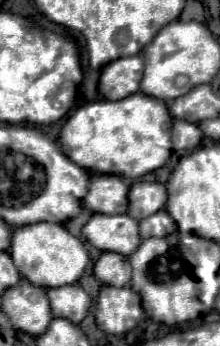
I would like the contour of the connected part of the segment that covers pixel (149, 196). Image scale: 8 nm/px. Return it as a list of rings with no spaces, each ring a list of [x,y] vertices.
[[[138,181],[130,187],[128,199],[128,213],[136,219],[144,219],[166,207],[166,187],[162,183]]]

